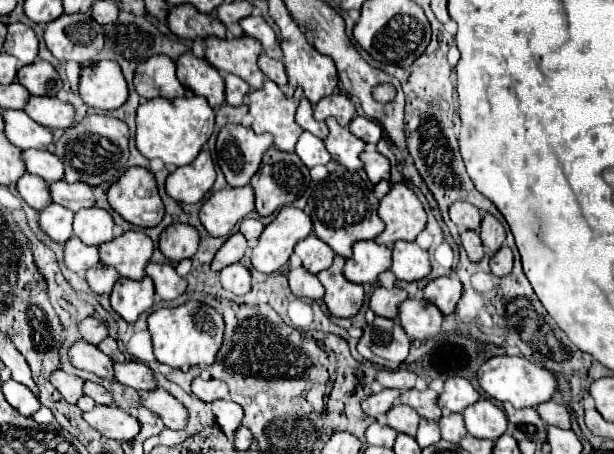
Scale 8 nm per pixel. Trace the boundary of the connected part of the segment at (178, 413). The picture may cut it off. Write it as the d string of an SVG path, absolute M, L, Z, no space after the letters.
M155 388L149 392L139 394L139 404L151 412L155 412L163 424L171 430L179 430L187 422L187 410L181 402L177 402L171 394L167 394L163 388Z

